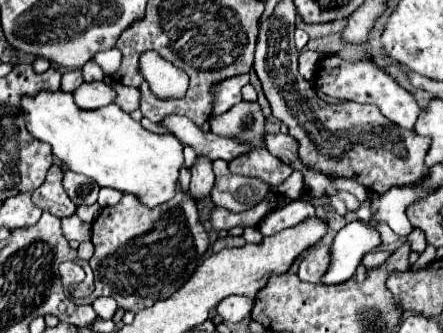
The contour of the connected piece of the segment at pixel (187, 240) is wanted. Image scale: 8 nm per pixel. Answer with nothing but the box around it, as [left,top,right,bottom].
[80,185,208,313]

